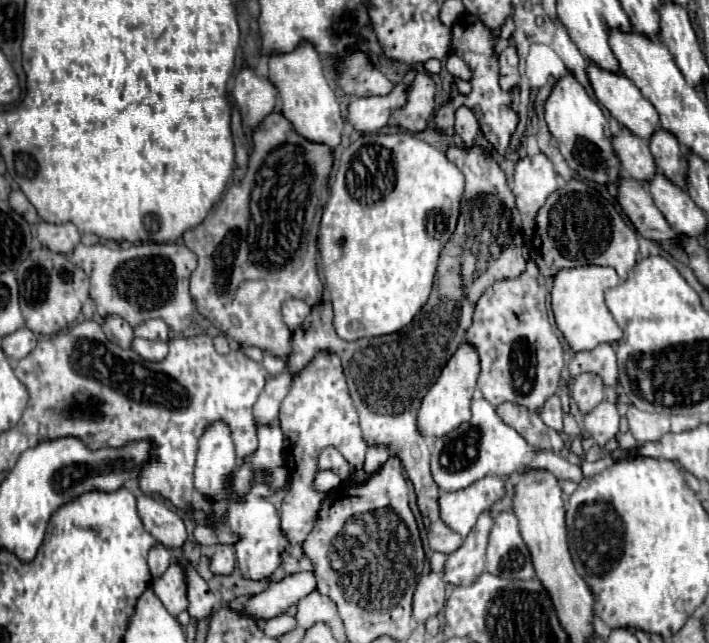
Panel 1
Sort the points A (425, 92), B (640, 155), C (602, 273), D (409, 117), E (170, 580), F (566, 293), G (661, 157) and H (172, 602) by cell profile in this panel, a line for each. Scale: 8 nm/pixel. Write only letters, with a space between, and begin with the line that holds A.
A D
B
C F
E H
G

